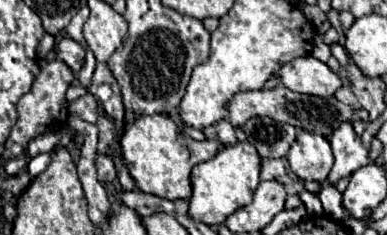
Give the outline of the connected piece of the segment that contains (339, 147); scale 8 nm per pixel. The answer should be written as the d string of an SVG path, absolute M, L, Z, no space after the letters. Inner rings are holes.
M342 121L342 125L334 129L330 135L330 145L336 161L328 179L324 181L326 185L336 185L342 177L348 177L348 173L354 173L356 169L370 163L368 151L364 149L360 137L354 133L350 121Z

